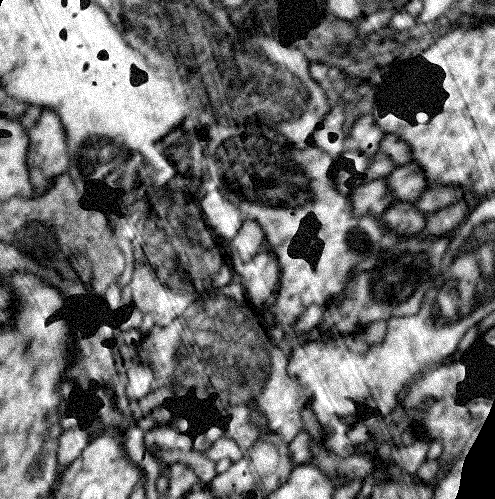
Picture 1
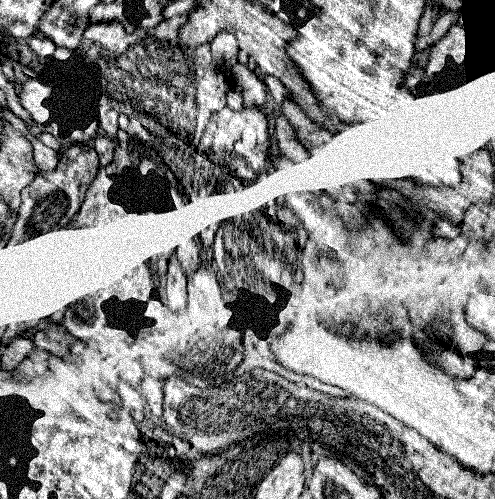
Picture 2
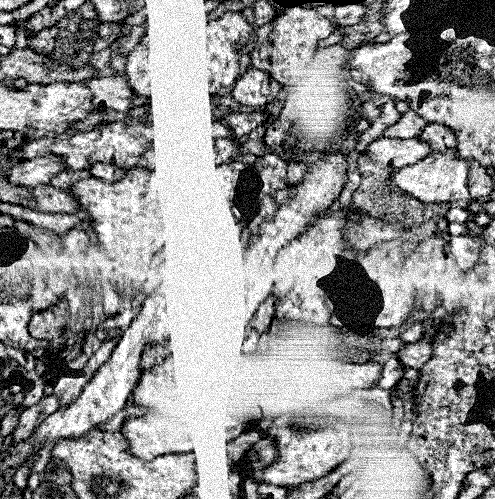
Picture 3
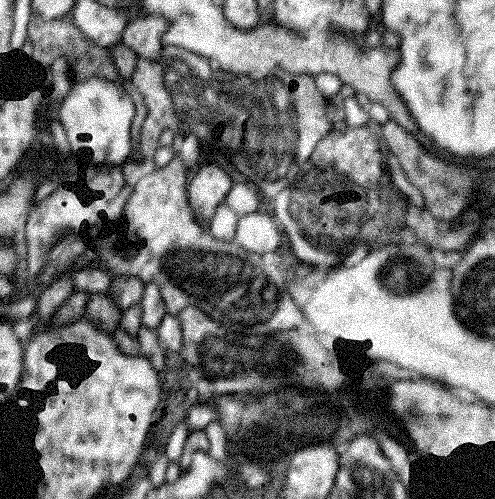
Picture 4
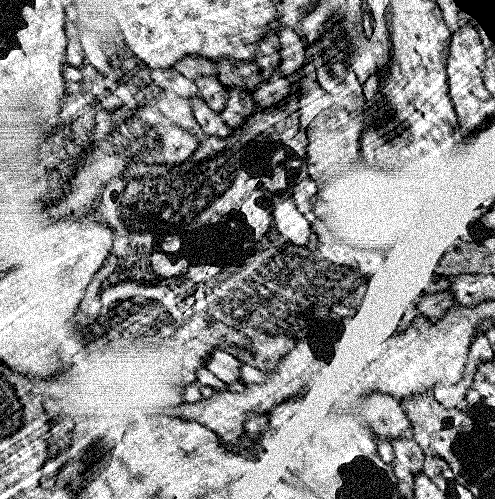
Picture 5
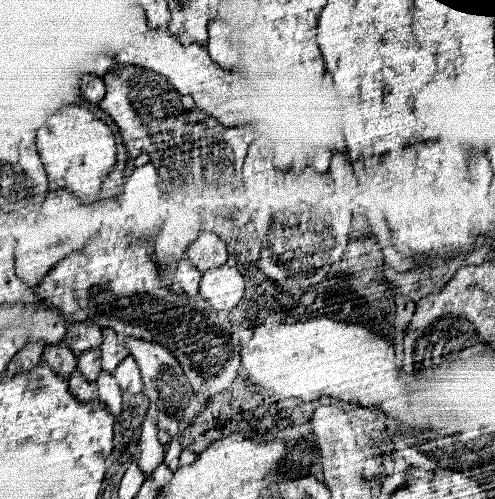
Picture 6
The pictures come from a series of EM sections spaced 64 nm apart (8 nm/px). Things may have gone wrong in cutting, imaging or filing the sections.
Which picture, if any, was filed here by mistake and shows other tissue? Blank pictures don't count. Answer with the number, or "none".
3

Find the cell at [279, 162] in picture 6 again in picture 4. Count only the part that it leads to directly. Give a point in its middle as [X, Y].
[335, 112]

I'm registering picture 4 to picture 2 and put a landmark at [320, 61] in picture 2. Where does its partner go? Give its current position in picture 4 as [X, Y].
[429, 87]

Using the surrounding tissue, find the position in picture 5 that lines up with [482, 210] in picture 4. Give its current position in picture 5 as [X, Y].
[56, 459]

